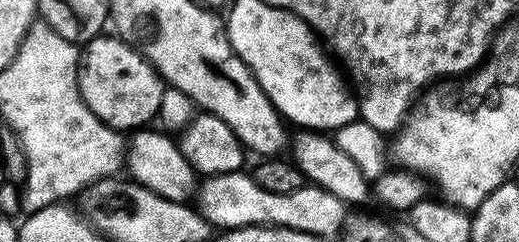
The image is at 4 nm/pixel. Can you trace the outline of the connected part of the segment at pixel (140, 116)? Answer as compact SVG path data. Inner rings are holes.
M102 35L86 41L79 53L77 86L81 97L104 125L118 131L137 131L157 116L163 92L160 73L120 36Z

